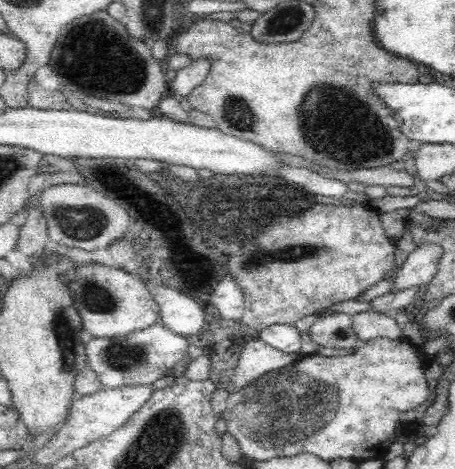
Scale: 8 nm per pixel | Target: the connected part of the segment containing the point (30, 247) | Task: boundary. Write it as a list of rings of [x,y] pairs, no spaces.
[[[35,207],[28,210],[29,216],[24,226],[20,227],[16,248],[27,258],[34,256],[35,251],[42,249],[49,240],[47,236],[47,225],[43,219],[43,213]]]

